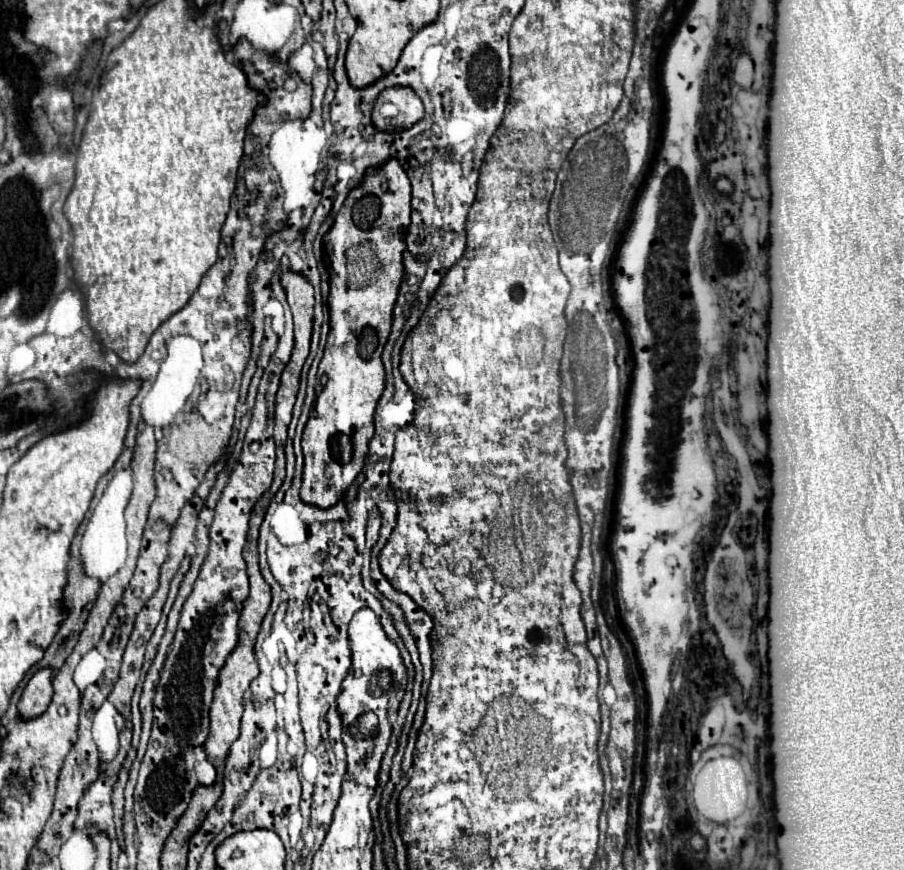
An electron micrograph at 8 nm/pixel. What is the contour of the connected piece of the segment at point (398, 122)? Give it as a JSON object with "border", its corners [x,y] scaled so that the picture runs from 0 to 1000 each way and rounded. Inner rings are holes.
{"border":[[[435,101],[435,103],[424,103],[417,113],[415,126],[413,126],[413,145],[419,152],[428,152],[428,154],[437,154],[437,152],[446,152],[452,149],[457,143],[461,143],[468,136],[468,120],[461,113],[461,108],[457,108],[457,103],[452,101]],[[424,117],[435,117],[441,124],[441,133],[435,138],[424,136],[421,129],[421,120]]]}

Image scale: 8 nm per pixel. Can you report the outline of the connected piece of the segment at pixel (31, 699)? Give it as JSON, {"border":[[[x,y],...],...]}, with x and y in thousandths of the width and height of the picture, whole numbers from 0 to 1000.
{"border":[[[45,768],[41,770],[25,800],[23,800],[23,807],[21,807],[21,818],[25,825],[39,825],[41,821],[48,821],[56,807],[56,800],[59,800],[59,786],[56,786],[56,768]]]}

